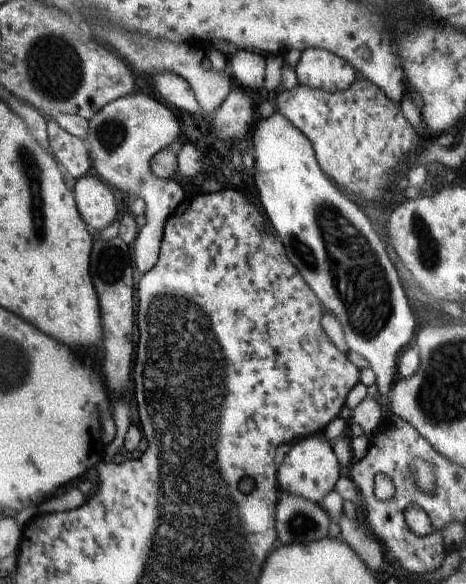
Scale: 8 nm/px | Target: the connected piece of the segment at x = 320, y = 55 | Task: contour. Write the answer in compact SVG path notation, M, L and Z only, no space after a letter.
M307 49L293 68L298 84L326 92L342 92L357 80L357 71L351 65L323 49Z

